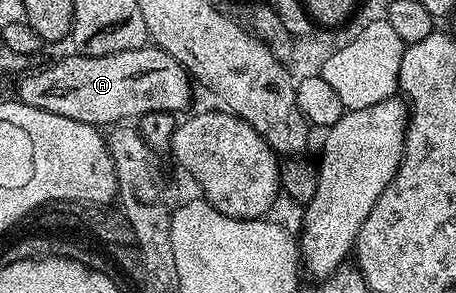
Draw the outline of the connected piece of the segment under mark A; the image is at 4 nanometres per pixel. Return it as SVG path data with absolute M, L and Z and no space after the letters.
M156 45L103 57L70 53L66 59L38 71L30 70L16 81L16 98L20 102L47 113L59 113L59 117L71 117L71 121L90 123L98 129L104 128L104 123L121 125L156 111L178 113L193 95L189 88L191 76L185 66Z

